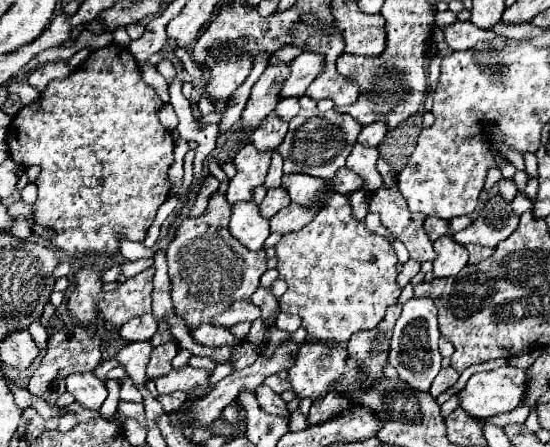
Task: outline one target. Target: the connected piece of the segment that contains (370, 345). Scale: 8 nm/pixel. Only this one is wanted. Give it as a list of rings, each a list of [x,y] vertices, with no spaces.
[[[408,284],[400,298],[402,302],[396,302],[394,306],[388,308],[384,320],[374,328],[374,330],[364,330],[364,332],[356,332],[356,336],[352,336],[348,340],[348,352],[354,360],[362,362],[364,374],[370,382],[378,380],[384,376],[382,366],[388,362],[388,344],[390,344],[390,336],[392,336],[392,328],[400,316],[400,310],[404,306],[404,302],[408,302],[412,298],[412,284]]]

